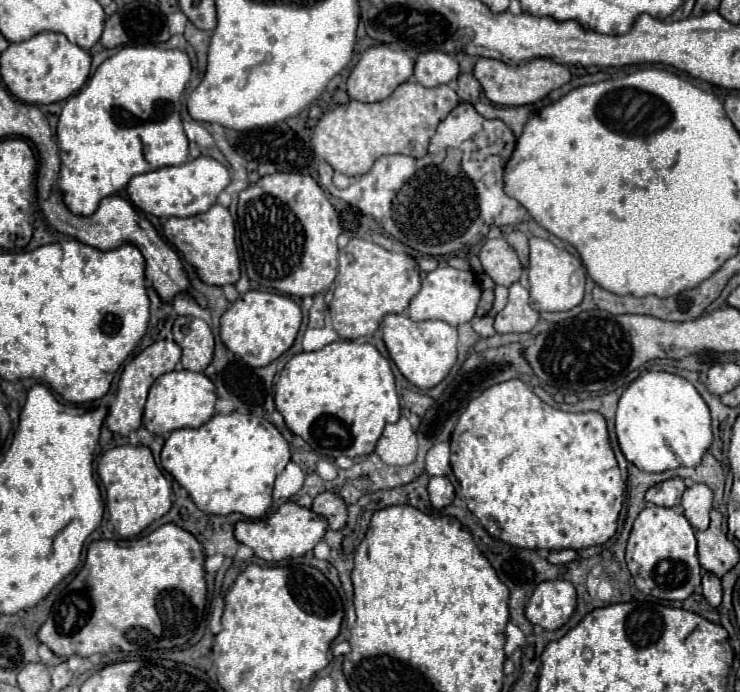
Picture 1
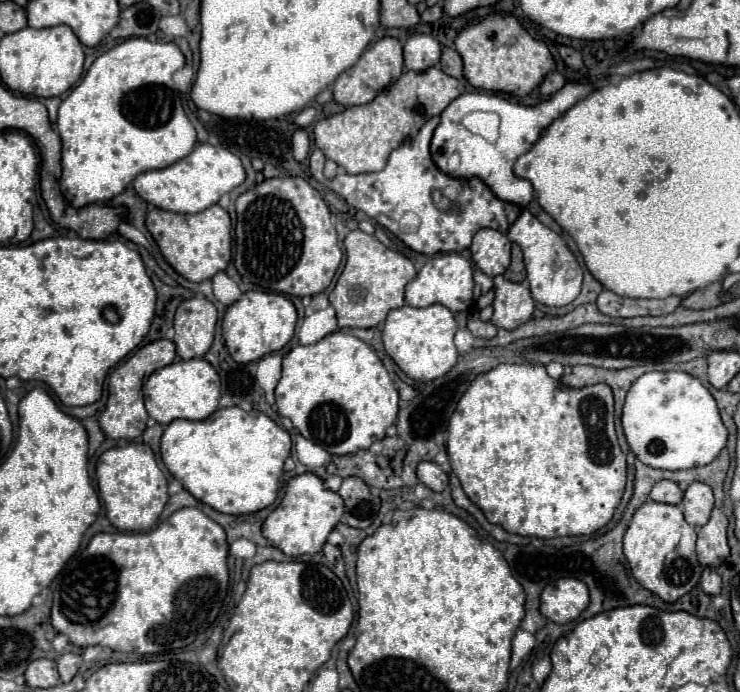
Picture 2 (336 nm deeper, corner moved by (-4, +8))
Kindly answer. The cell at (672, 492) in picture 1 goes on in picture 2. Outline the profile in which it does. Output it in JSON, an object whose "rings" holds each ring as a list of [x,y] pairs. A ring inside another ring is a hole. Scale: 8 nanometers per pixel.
{"rings":[[[660,480],[658,484],[654,484],[654,488],[650,492],[650,498],[656,502],[662,502],[662,504],[680,504],[682,496],[684,496],[682,490],[672,480]]]}

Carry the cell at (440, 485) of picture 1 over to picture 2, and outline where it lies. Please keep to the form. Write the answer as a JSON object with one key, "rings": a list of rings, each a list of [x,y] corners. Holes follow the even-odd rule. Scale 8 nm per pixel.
{"rings":[[[422,462],[416,468],[416,476],[434,492],[442,492],[448,486],[448,474],[434,462]]]}

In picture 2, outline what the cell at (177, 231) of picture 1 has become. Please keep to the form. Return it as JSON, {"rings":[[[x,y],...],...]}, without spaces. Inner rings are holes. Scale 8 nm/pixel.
{"rings":[[[218,204],[206,208],[198,214],[174,214],[154,208],[146,216],[146,228],[158,244],[164,260],[184,278],[192,282],[210,280],[216,272],[226,270],[232,258],[232,236],[230,236],[230,216]]]}

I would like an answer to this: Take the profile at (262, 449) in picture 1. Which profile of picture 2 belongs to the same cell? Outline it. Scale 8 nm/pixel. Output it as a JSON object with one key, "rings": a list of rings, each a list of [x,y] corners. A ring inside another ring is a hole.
{"rings":[[[239,406],[220,408],[202,422],[174,420],[168,424],[160,440],[160,456],[164,466],[190,494],[222,514],[236,516],[258,512],[276,500],[278,482],[284,472],[284,462],[290,456],[290,448],[292,440],[284,428],[280,428],[262,412],[246,412]]]}

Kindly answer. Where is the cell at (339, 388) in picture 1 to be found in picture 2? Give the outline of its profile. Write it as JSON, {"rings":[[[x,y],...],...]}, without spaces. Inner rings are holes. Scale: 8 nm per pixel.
{"rings":[[[339,330],[316,344],[296,346],[284,356],[282,378],[276,386],[276,408],[292,420],[294,428],[306,436],[306,440],[320,444],[330,454],[350,454],[366,450],[372,442],[386,436],[386,430],[396,422],[398,390],[374,350],[360,338]]]}

